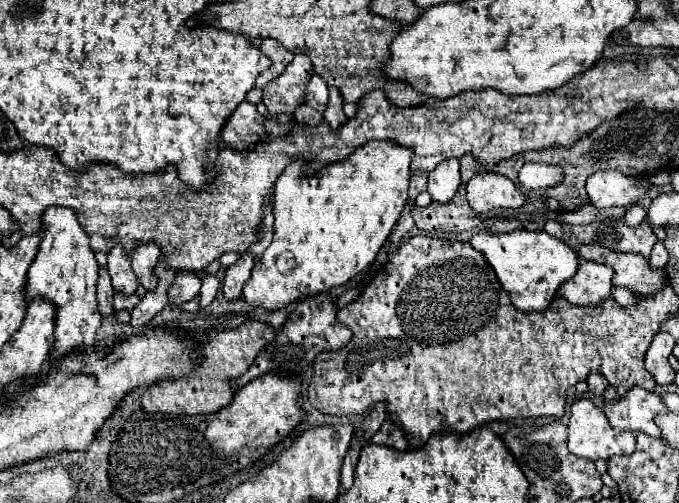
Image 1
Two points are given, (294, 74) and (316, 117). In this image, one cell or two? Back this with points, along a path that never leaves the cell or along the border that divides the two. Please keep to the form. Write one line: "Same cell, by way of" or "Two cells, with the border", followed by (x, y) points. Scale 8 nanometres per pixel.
Two cells, with the border (293, 115), (293, 113), (295, 113), (296, 111), (296, 108), (299, 107), (300, 104), (304, 103)

